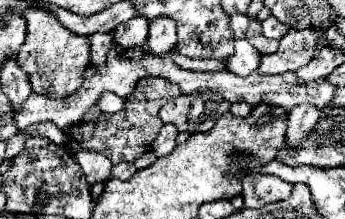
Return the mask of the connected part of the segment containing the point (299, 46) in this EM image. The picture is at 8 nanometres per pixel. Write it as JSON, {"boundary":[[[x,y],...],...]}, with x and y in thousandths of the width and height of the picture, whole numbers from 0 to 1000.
{"boundary":[[[901,123],[878,132],[878,142],[843,132],[809,187],[803,242],[757,260],[757,297],[751,297],[745,333],[797,342],[797,333],[826,333],[826,324],[861,324],[867,306],[890,297],[907,269],[913,205],[919,205],[919,160]]]}

